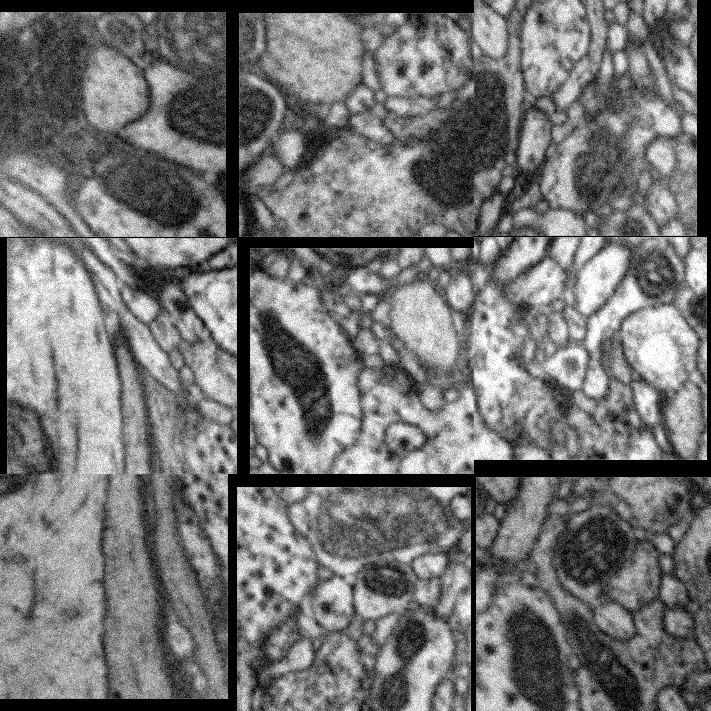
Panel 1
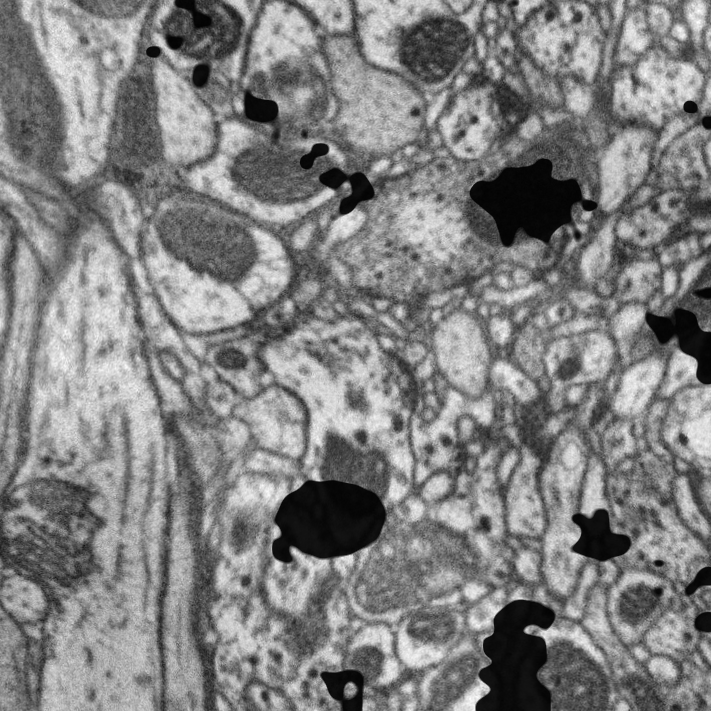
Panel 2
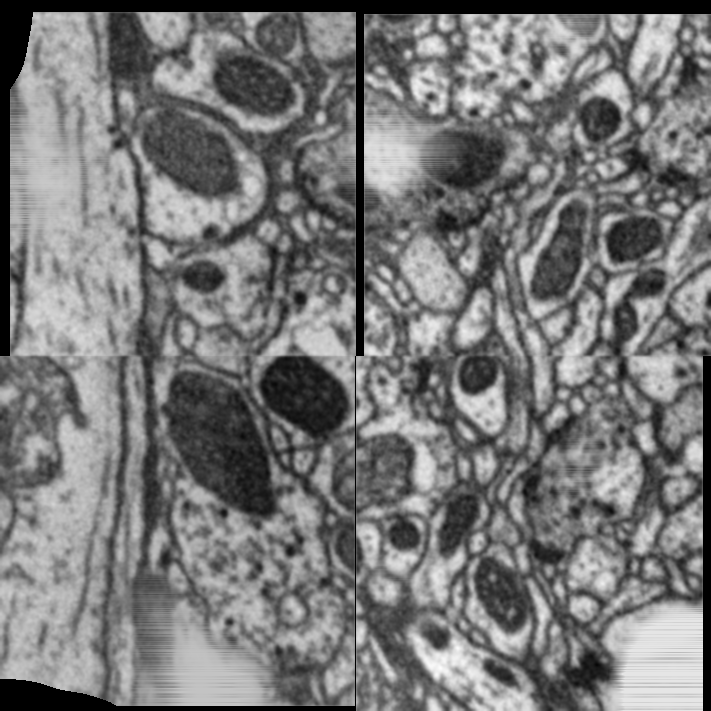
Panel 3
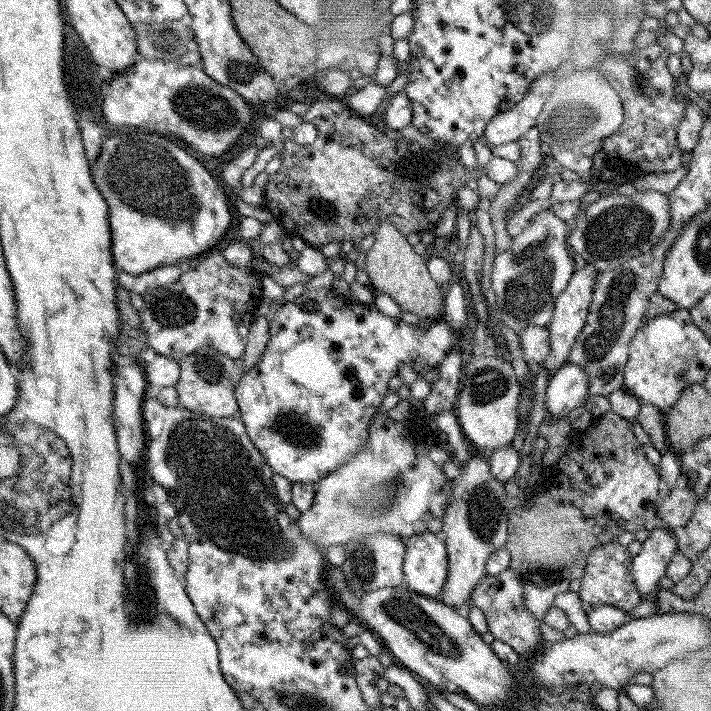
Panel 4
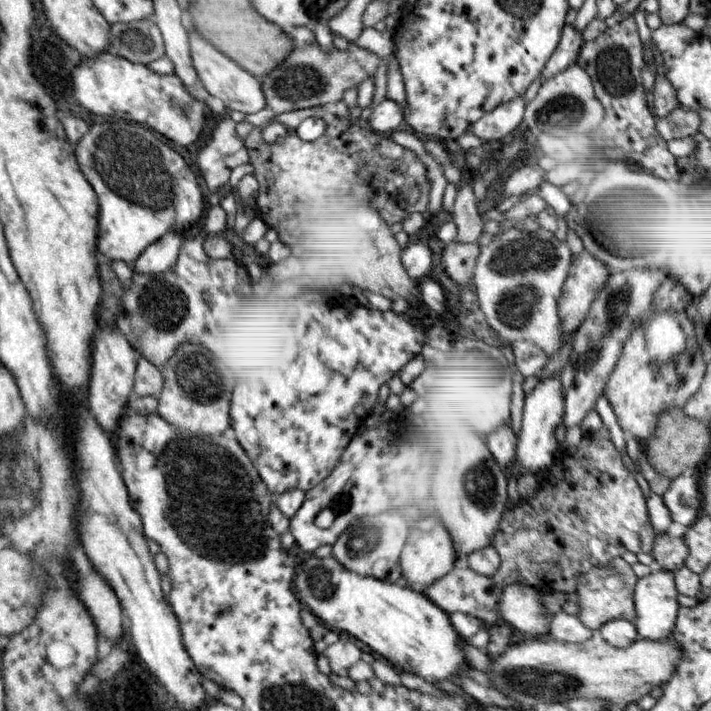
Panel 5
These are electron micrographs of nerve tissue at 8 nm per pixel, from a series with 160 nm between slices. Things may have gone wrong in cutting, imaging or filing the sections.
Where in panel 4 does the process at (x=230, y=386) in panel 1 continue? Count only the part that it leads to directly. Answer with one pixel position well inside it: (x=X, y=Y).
(x=208, y=383)

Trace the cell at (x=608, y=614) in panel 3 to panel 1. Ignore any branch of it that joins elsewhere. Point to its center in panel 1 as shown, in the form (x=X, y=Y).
(x=621, y=678)

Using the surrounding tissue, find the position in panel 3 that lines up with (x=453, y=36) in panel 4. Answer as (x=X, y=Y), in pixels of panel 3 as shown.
(x=487, y=28)

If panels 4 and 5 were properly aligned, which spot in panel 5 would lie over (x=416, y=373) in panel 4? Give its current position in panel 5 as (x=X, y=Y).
(x=411, y=363)

